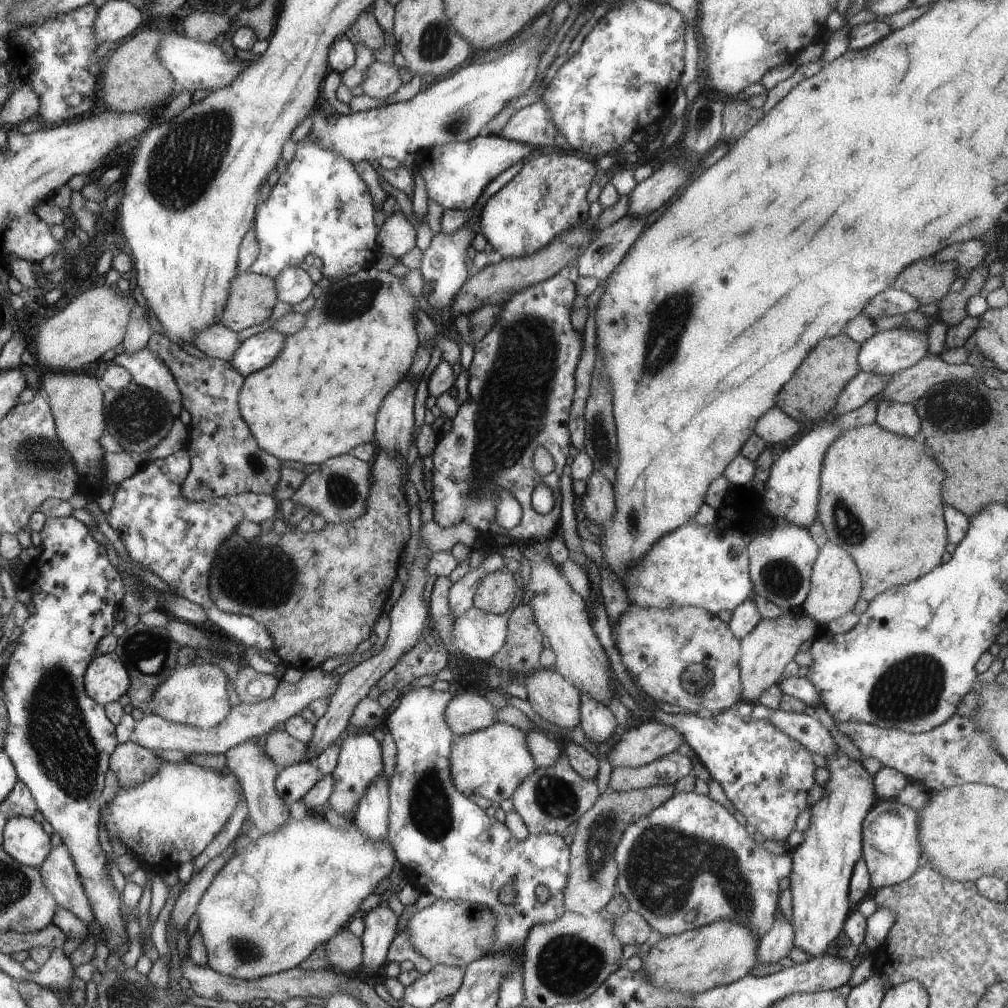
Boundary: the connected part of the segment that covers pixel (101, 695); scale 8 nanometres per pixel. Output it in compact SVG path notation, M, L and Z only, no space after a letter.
M115 653L94 655L85 671L85 691L103 707L118 701L130 688L130 678Z

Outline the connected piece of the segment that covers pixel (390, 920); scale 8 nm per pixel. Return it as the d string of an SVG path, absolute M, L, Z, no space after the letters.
M381 904L361 916L364 920L364 932L360 938L363 944L363 964L359 969L373 975L380 967L388 963L387 952L395 940L400 917L390 907Z

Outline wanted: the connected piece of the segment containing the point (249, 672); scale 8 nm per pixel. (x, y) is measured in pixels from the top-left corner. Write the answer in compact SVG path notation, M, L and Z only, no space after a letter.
M243 662L235 681L235 690L242 703L253 705L272 696L278 684L276 675L259 673Z

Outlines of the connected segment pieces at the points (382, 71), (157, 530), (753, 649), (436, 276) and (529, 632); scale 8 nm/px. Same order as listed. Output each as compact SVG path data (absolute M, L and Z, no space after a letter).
M374 61L367 70L362 85L363 94L370 98L388 98L402 86L400 70L393 62Z
M179 450L170 456L148 461L140 466L131 477L124 479L115 491L115 495L104 502L104 513L108 524L117 530L132 560L149 568L157 574L174 591L174 595L190 602L202 605L207 610L210 625L227 636L240 640L241 647L256 647L258 650L274 648L273 638L265 625L260 625L250 616L229 613L216 608L209 596L211 589L213 564L216 562L222 543L242 529L244 521L260 525L264 520L278 517L278 504L272 495L259 495L243 492L235 495L216 497L205 501L191 501L185 496L184 482L192 470L192 457L189 452Z
M800 606L795 611L784 612L776 620L762 619L752 632L741 640L739 667L742 702L758 703L764 690L768 690L772 684L778 684L783 668L795 658L800 645L814 639L817 623L802 610Z
M467 224L459 228L452 236L447 236L440 232L434 234L430 246L424 251L419 271L426 282L434 284L434 292L432 292L428 302L440 311L444 306L450 306L452 297L456 296L469 277L469 272L467 272L464 264L464 258L467 257L468 247L471 246L471 241L475 234L476 232L470 229Z
M528 603L515 606L507 622L505 643L489 662L505 671L532 673L538 669L541 652L545 649L542 637L533 608Z

